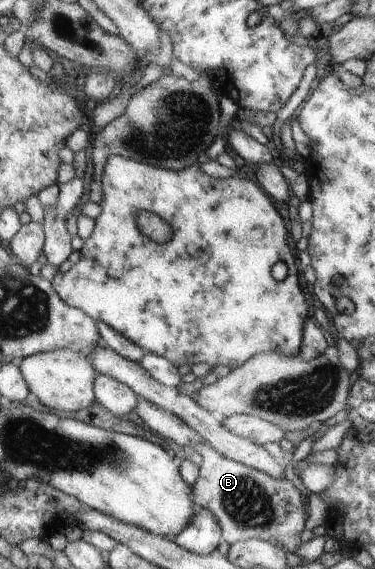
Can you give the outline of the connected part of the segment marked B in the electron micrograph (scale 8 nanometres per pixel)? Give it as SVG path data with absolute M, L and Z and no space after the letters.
M192 442L189 447L189 454L198 453L203 457L200 478L193 487L191 499L195 505L213 511L226 530L229 545L251 538L263 541L277 539L277 545L297 553L303 545L300 533L304 531L309 515L304 509L304 497L294 483L226 458L206 442Z

